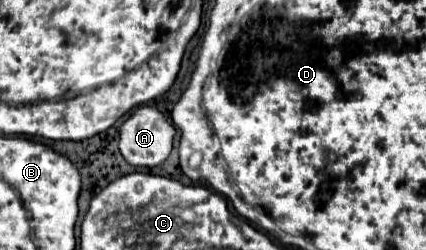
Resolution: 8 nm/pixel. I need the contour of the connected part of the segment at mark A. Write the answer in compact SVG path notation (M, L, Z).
M139 106L139 110L135 110L121 126L119 150L131 166L153 168L169 158L169 154L173 150L175 134L177 134L177 130L173 128L173 124L155 106Z

